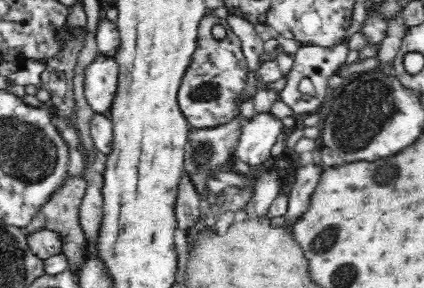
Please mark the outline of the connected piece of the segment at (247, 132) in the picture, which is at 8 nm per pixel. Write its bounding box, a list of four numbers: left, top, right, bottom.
[236,112,291,166]

